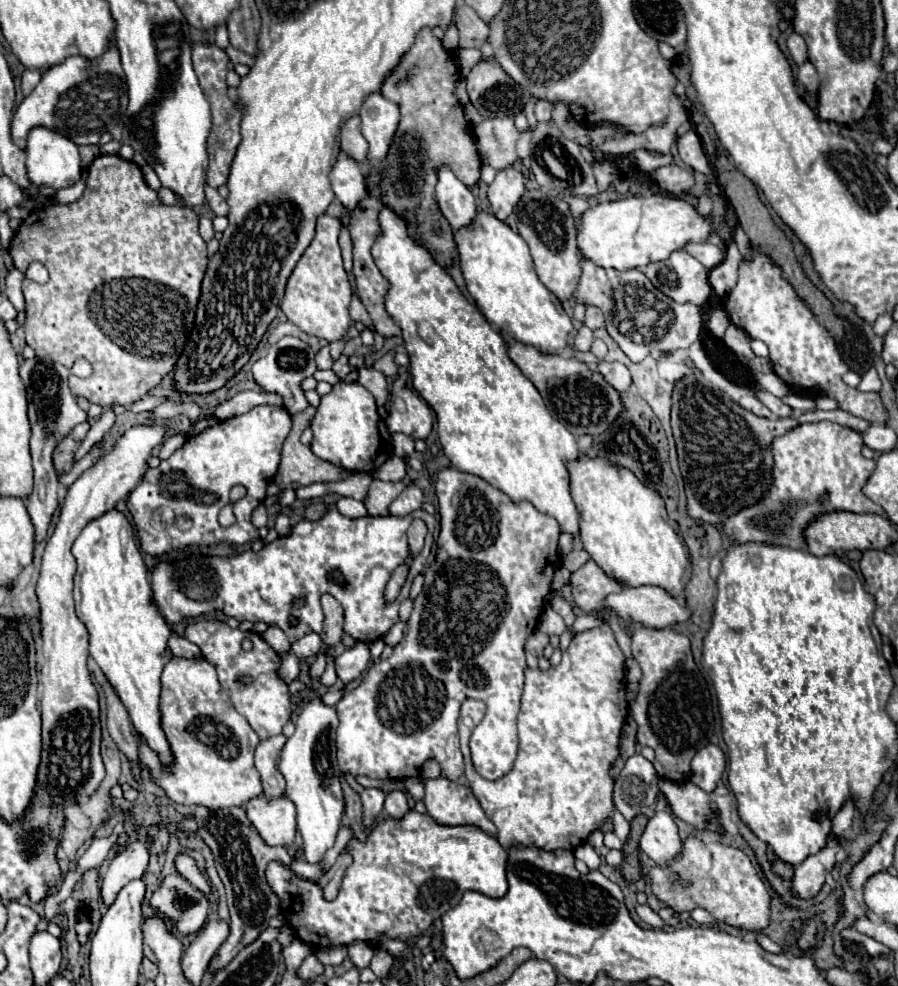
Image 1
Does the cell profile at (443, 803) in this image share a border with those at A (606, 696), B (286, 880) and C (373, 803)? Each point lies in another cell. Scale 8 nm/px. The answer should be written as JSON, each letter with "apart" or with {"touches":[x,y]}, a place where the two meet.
{"A":{"touches":[481,807]},"B":{"touches":[460,825]},"C":"apart"}

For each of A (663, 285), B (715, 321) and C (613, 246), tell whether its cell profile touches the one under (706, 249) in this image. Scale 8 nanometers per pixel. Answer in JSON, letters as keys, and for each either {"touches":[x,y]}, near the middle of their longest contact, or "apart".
{"A":{"touches":[697,259]},"B":"apart","C":{"touches":[697,242]}}

